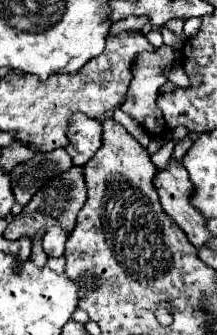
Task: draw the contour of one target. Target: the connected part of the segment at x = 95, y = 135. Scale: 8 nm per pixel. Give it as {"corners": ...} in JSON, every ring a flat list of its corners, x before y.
{"corners":[[72,116,72,124,68,128,70,144,66,152,70,154,74,166,84,166,102,144,102,122,88,116]]}

